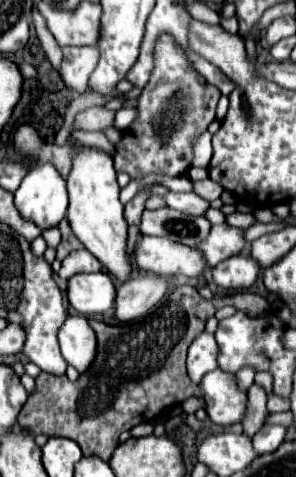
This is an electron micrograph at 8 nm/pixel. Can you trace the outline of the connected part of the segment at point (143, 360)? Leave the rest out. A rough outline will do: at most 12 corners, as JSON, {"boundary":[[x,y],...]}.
{"boundary":[[176,285],[92,367],[40,373],[18,425],[108,461],[122,431],[202,395],[184,371],[206,319],[270,303]]}

